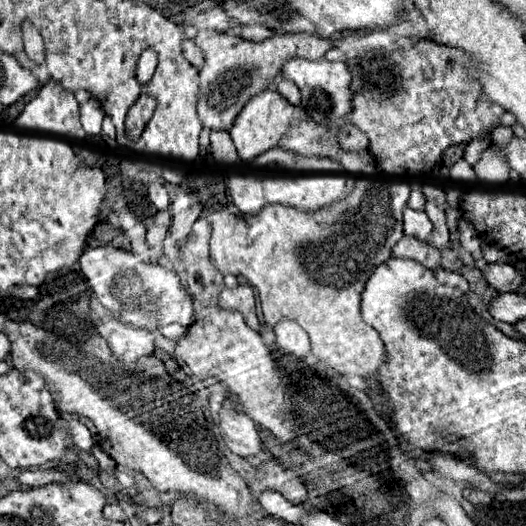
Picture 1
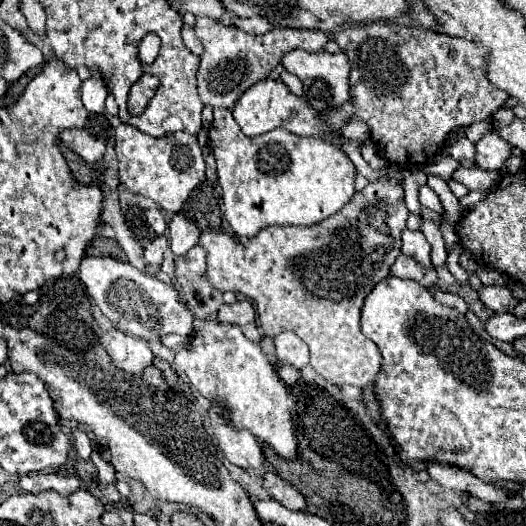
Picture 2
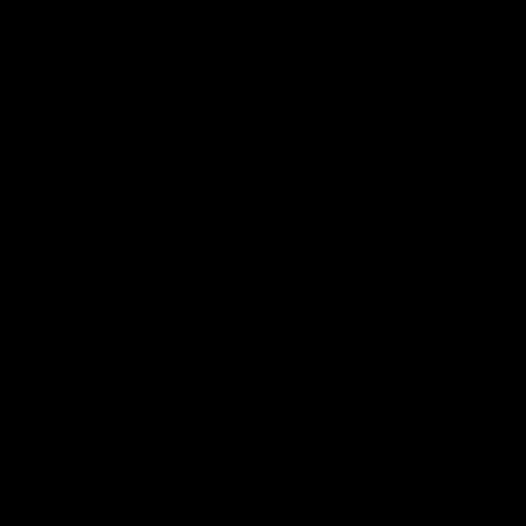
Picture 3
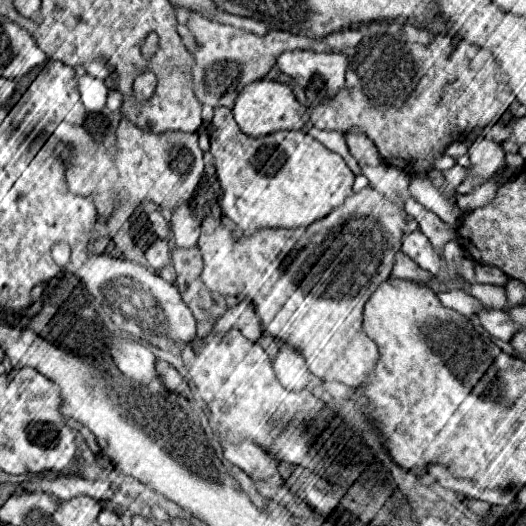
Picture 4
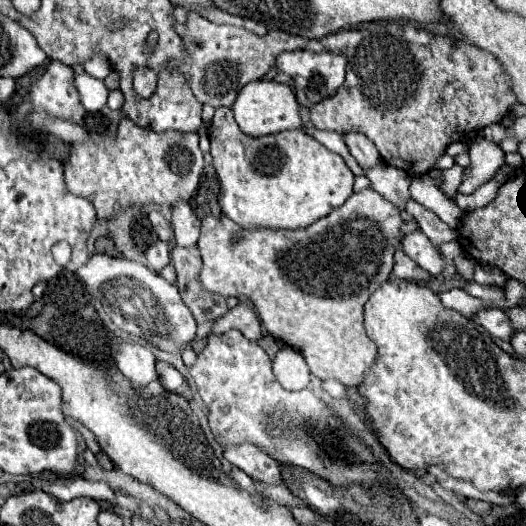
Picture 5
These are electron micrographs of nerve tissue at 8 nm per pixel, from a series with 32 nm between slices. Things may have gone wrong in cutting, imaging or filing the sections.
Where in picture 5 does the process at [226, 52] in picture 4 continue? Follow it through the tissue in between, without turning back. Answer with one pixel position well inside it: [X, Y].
[222, 60]

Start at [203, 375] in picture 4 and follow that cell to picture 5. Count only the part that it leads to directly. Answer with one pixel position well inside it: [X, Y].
[247, 405]

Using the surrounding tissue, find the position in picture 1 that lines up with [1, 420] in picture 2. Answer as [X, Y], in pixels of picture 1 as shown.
[2, 414]

